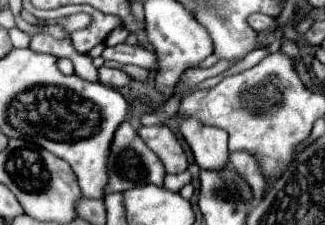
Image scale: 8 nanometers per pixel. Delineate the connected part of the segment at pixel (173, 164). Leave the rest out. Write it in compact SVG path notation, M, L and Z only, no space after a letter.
M141 126L137 134L159 156L169 174L179 174L187 170L187 156L177 142L177 136L167 126Z

